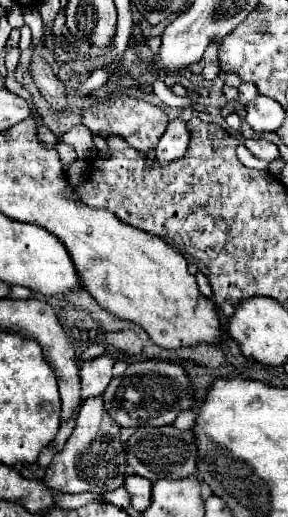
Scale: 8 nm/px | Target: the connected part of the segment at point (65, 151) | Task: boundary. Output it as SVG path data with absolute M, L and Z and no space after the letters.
M56 144L56 150L58 150L60 158L62 158L62 164L66 164L66 166L70 166L74 160L78 160L74 146L68 146L68 144Z

